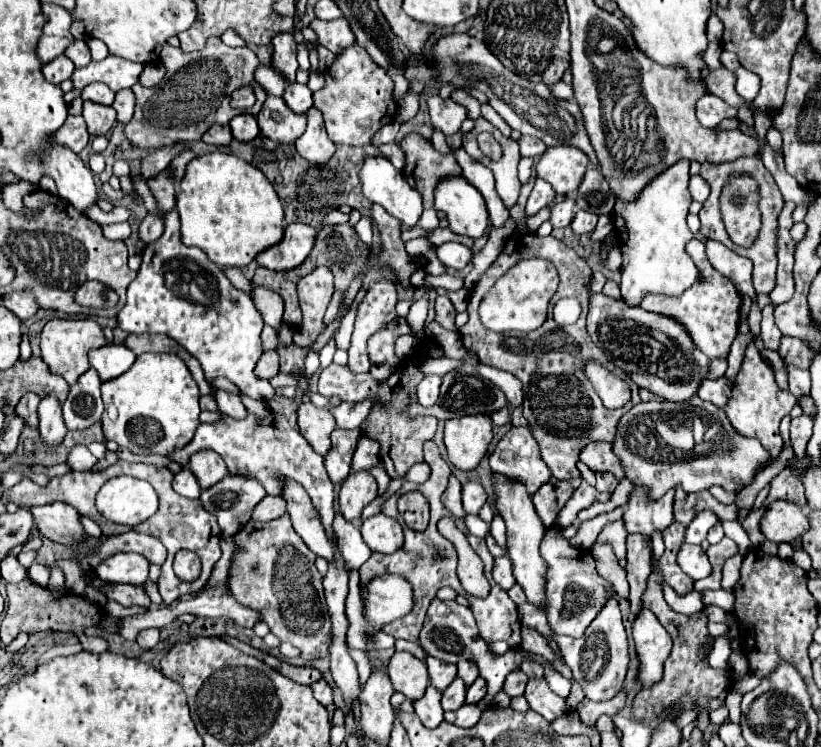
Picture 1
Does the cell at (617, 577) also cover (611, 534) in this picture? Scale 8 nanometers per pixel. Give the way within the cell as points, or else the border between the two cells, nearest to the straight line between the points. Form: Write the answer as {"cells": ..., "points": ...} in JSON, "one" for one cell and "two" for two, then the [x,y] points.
{"cells":"two","points":[[591,551],[594,551],[594,548],[596,548],[596,546],[602,544],[609,544],[613,548],[614,554],[616,555],[616,558],[619,561]]}

